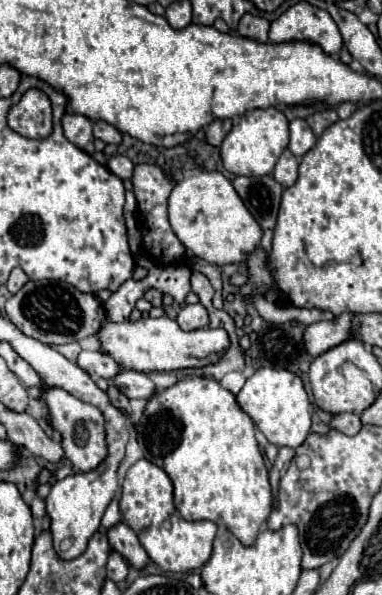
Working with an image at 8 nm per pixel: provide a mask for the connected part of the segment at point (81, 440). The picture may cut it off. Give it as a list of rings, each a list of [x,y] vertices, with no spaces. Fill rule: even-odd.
[[[45,389],[45,393],[41,393],[41,397],[49,407],[53,427],[63,437],[61,445],[65,449],[65,457],[73,463],[73,467],[77,467],[83,473],[93,471],[95,467],[99,467],[99,463],[103,463],[103,459],[107,457],[107,439],[105,439],[105,417],[103,417],[103,413],[95,405],[85,403],[85,401],[69,395],[63,389]]]

